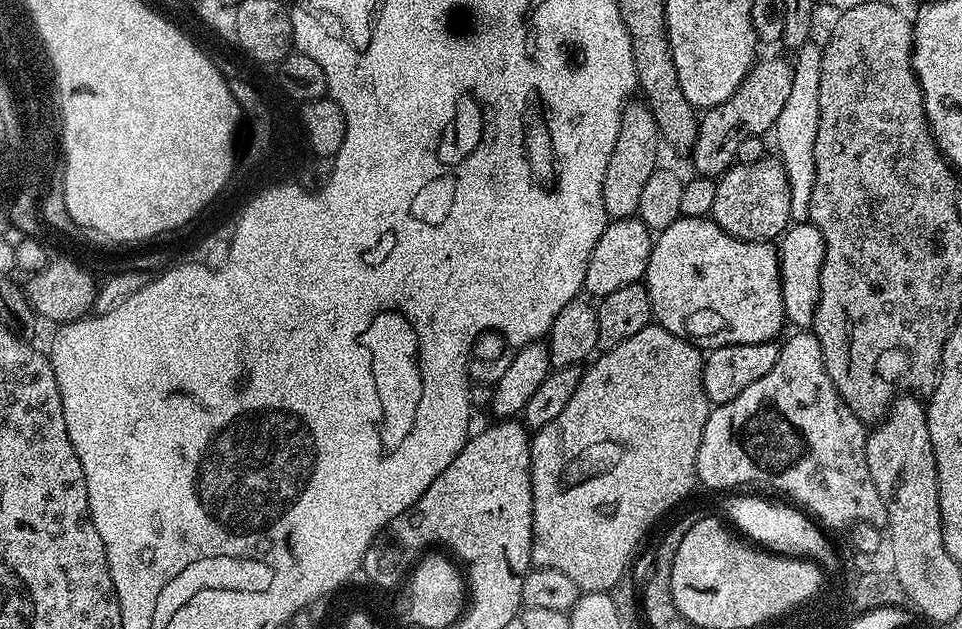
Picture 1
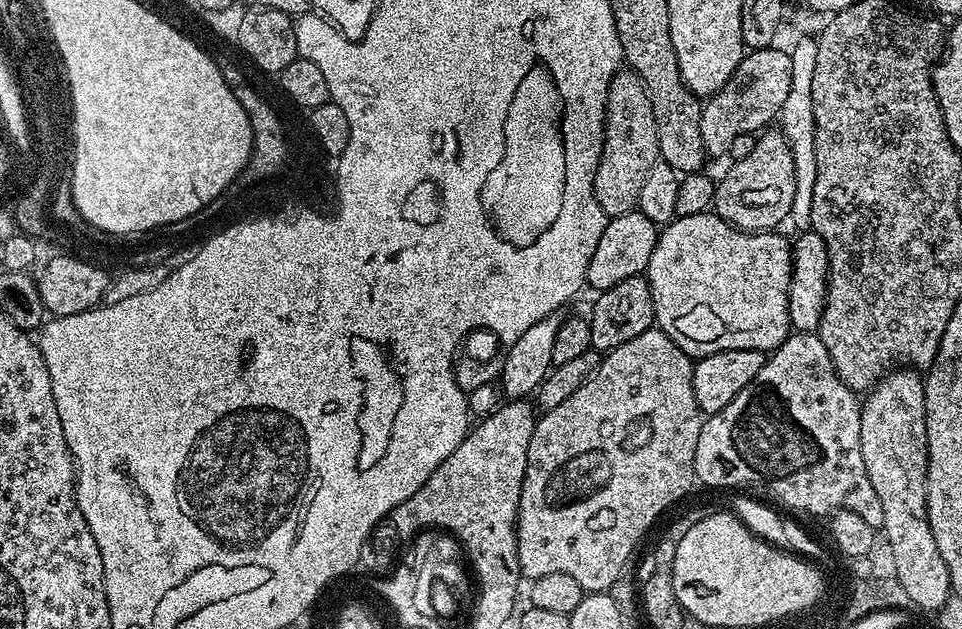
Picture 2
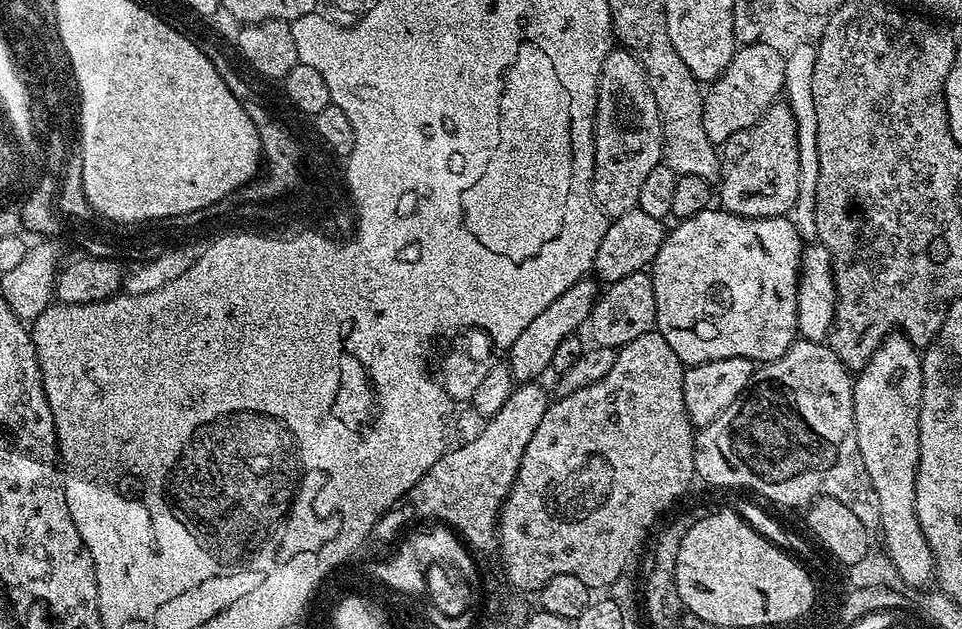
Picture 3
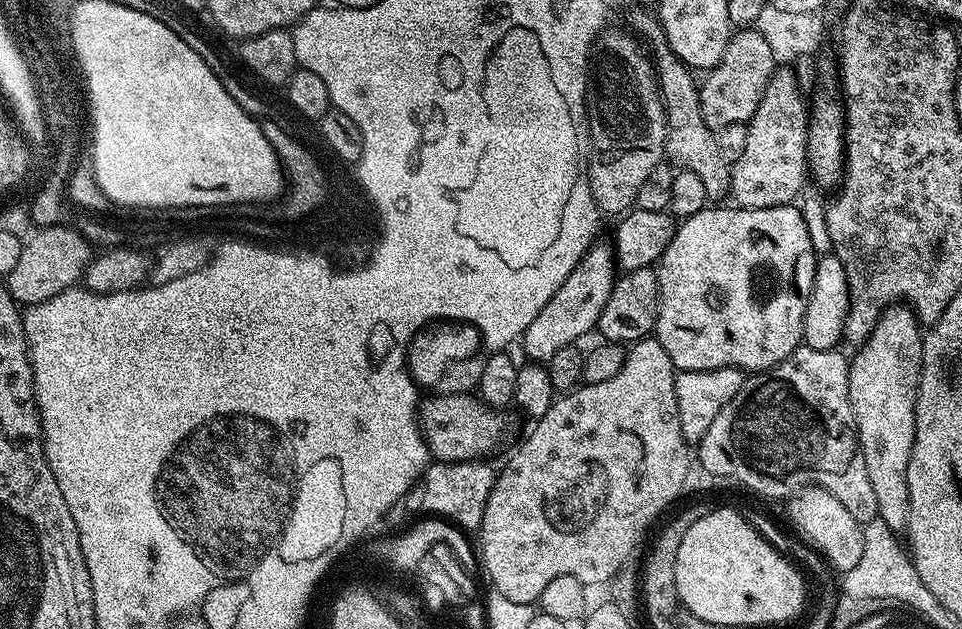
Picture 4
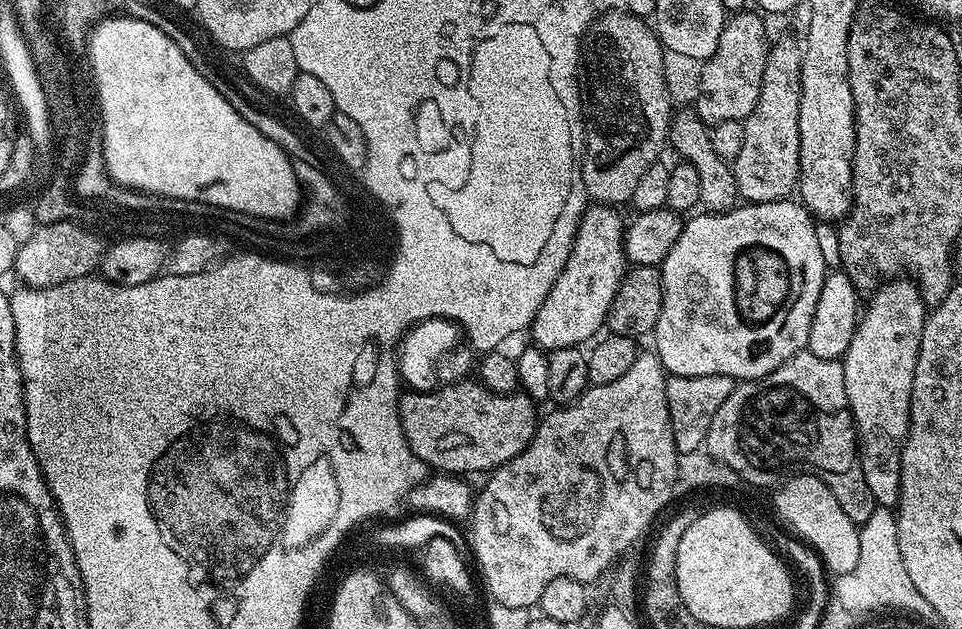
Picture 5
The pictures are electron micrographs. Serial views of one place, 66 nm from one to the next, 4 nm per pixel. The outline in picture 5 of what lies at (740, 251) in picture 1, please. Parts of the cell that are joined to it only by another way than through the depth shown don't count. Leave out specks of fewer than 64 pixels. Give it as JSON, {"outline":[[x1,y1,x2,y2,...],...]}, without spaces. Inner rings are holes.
{"outline":[[792,198,761,204,744,202,731,208,728,212,704,212,696,215,684,220,684,229,682,234,678,234,678,242,674,242,674,246,670,246,670,254,666,254,666,258,658,265,662,278,662,314,658,314,654,333,656,357,660,359,664,371,669,376,722,374,737,382,761,380,763,376,769,376,771,372,778,370,778,366,782,366,782,362,794,358,808,347,810,322,814,322,818,294,822,294,822,282,826,275,822,249,818,246,817,221,803,203]]}

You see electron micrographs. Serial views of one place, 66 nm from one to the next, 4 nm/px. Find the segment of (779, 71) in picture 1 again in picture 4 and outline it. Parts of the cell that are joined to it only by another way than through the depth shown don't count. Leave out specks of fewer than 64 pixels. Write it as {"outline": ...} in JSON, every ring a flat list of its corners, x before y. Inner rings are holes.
{"outline":[[755,27,733,31,732,38,726,46,726,54,722,54,720,61,705,75,708,77,699,85,702,118,706,118,706,126,719,130,735,124,747,124,754,110,758,110,758,102,762,102,762,94,766,94,766,82,770,82,773,72,778,67,776,60,778,60,777,53,772,52,769,43]]}

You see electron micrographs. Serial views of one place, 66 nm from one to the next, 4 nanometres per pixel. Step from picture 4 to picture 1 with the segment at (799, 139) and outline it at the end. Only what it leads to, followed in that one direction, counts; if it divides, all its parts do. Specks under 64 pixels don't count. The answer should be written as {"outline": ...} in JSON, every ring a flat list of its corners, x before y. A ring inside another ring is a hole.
{"outline":[[761,158,742,164,733,163,727,172,716,180,714,206,711,219,726,234,739,240,763,240,772,242,789,227,792,220,790,210,790,182,779,159]]}

